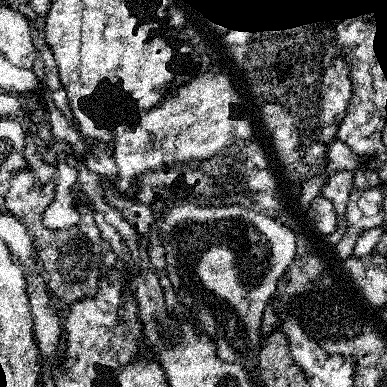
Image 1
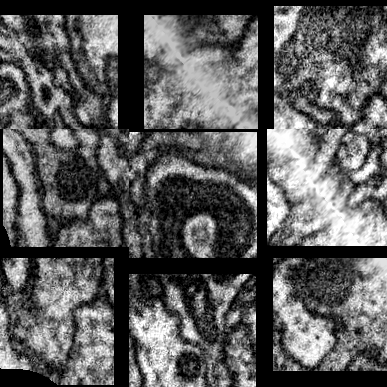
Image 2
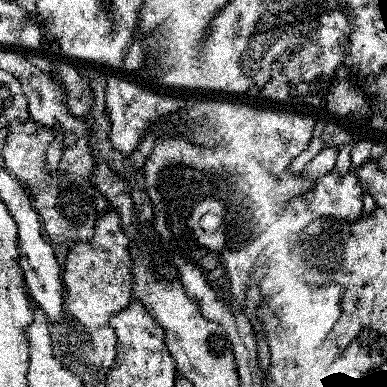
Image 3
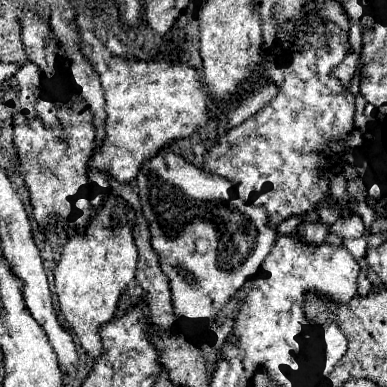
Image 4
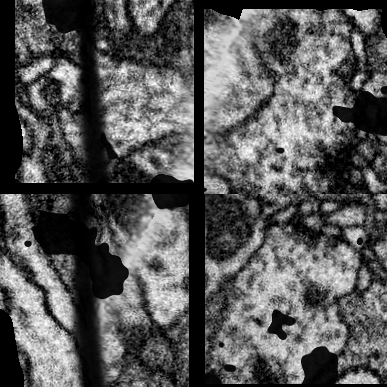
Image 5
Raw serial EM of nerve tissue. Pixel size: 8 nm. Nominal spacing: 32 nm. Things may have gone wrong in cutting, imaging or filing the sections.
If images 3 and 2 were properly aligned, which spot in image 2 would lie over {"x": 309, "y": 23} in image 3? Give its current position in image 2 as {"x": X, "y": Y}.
{"x": 349, "y": 39}

